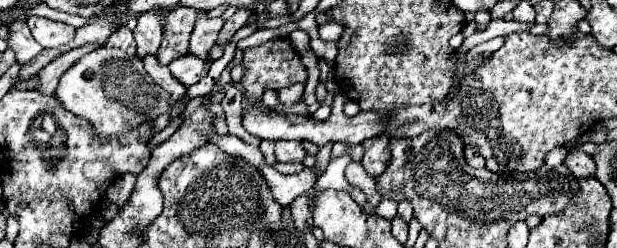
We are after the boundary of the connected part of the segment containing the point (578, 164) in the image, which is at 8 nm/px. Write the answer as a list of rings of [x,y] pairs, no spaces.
[[[583,151],[567,153],[565,163],[567,163],[567,167],[573,171],[573,175],[579,177],[579,179],[581,179],[581,177],[583,177],[583,179],[595,177],[595,161],[593,161],[593,157],[585,155]]]

